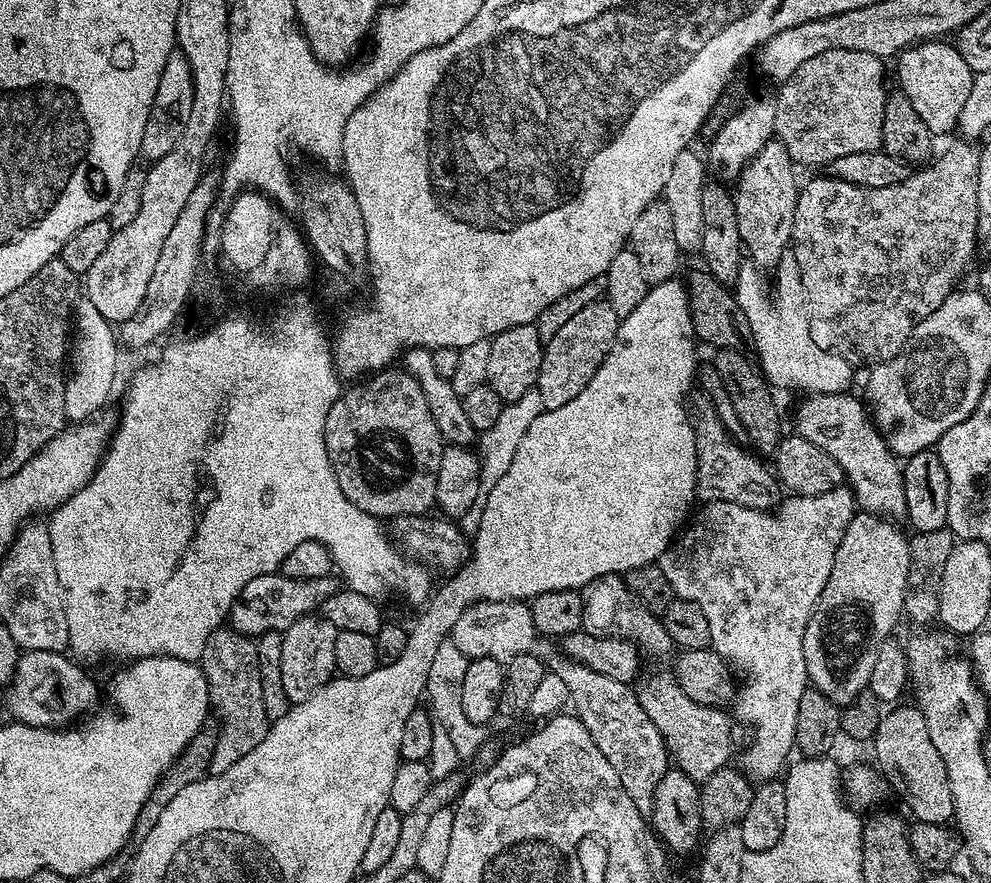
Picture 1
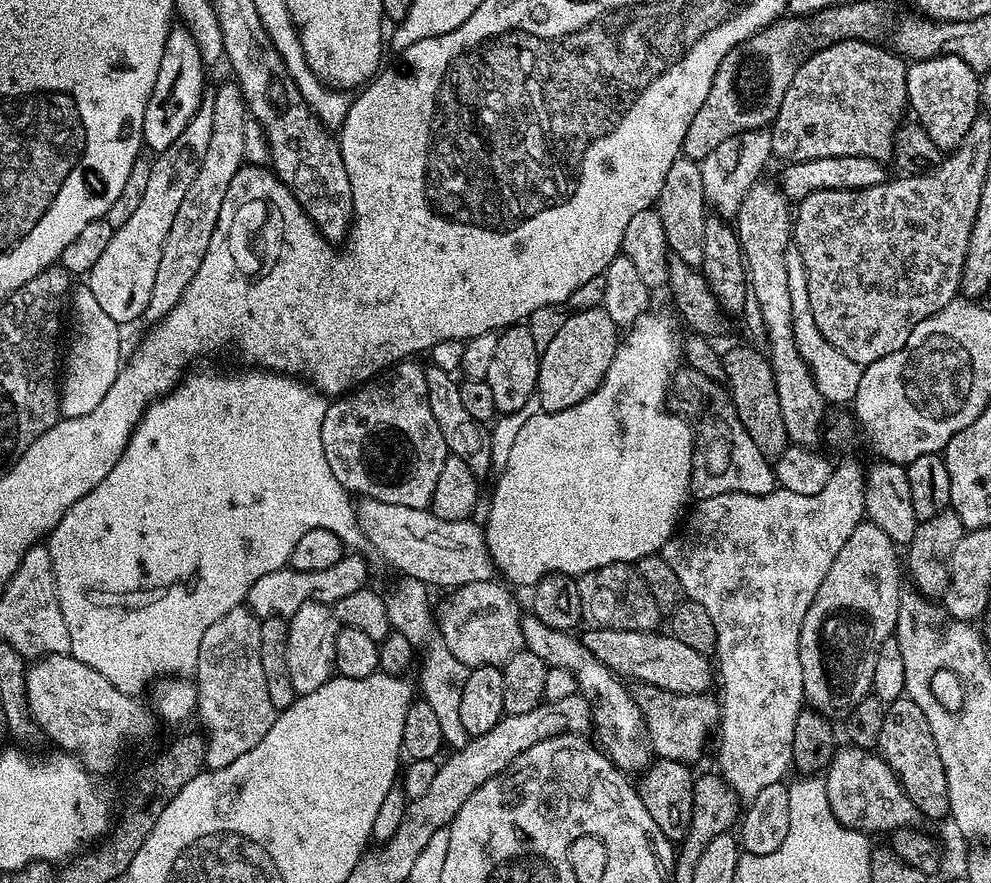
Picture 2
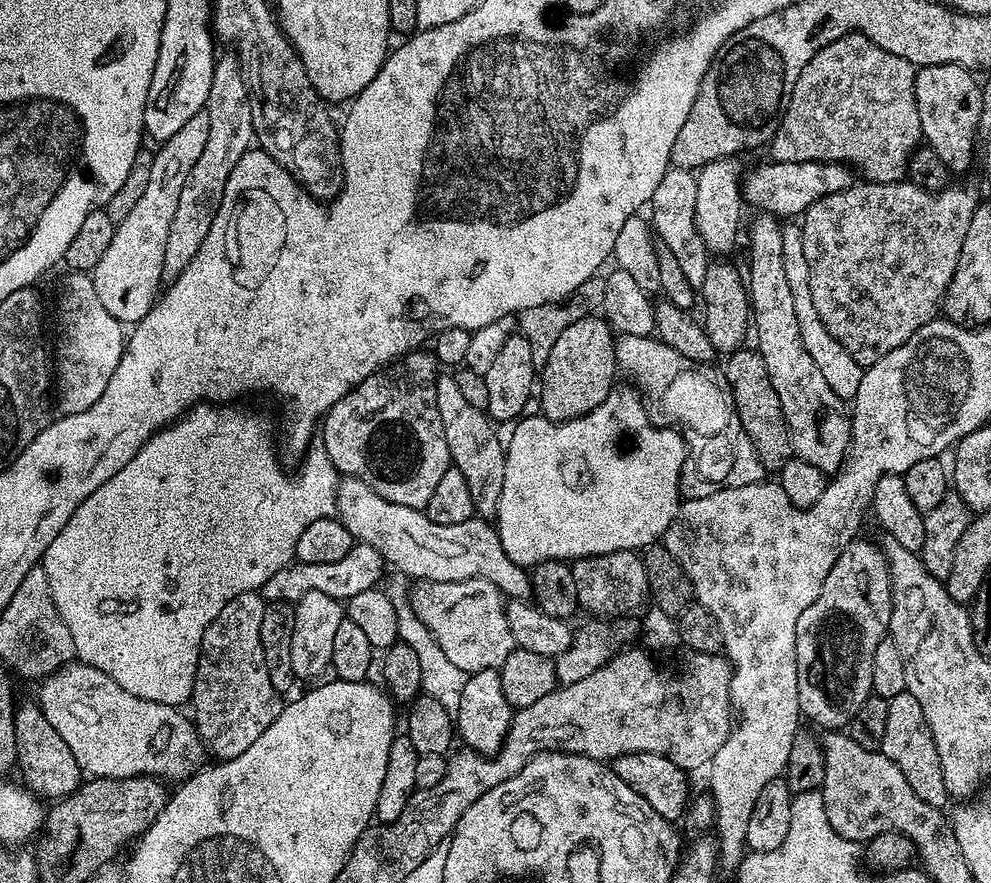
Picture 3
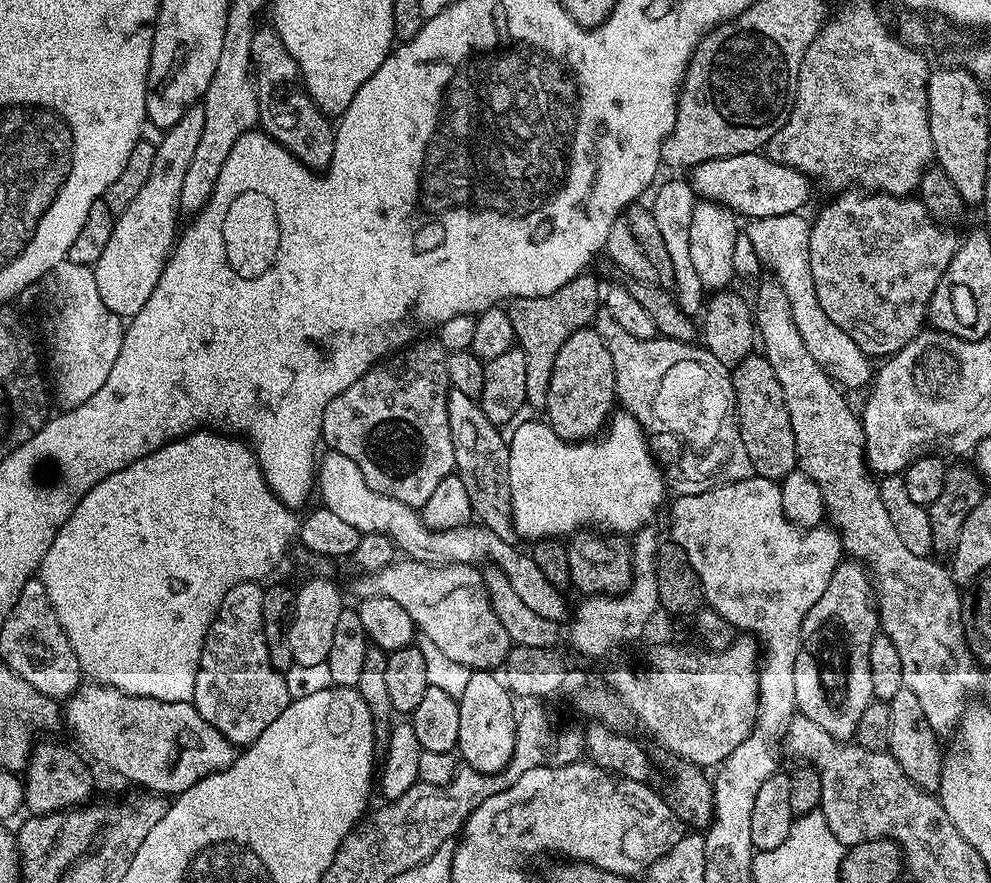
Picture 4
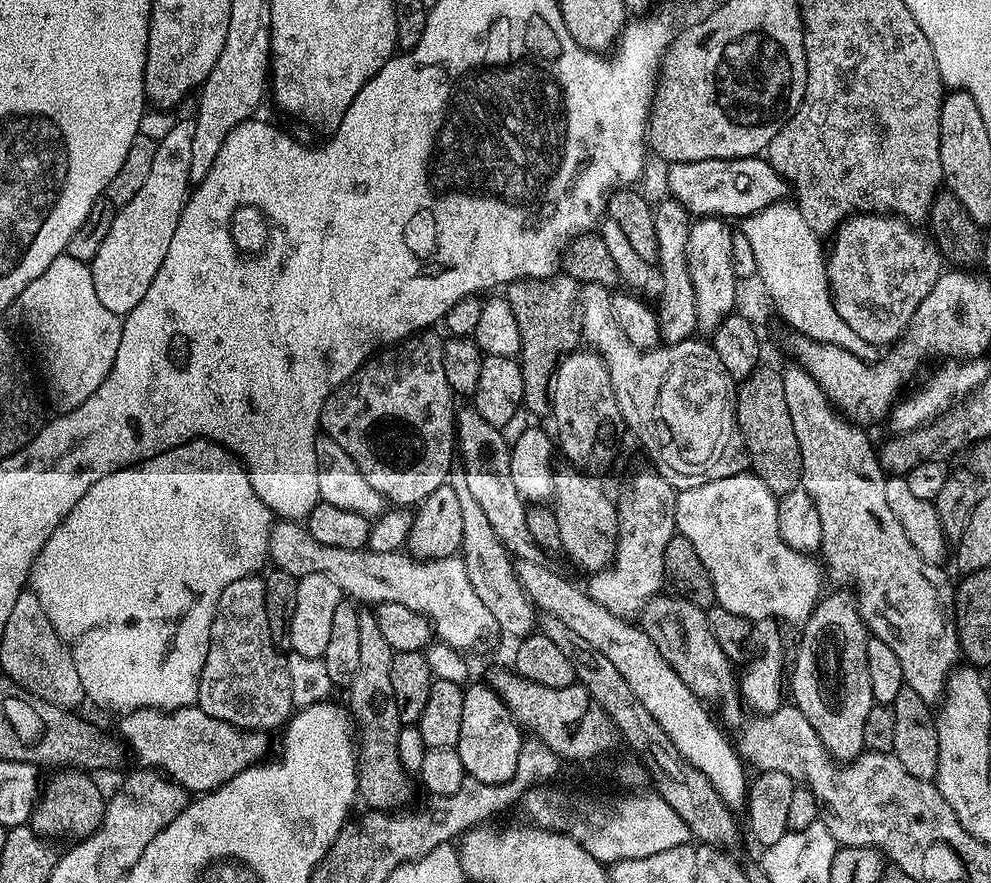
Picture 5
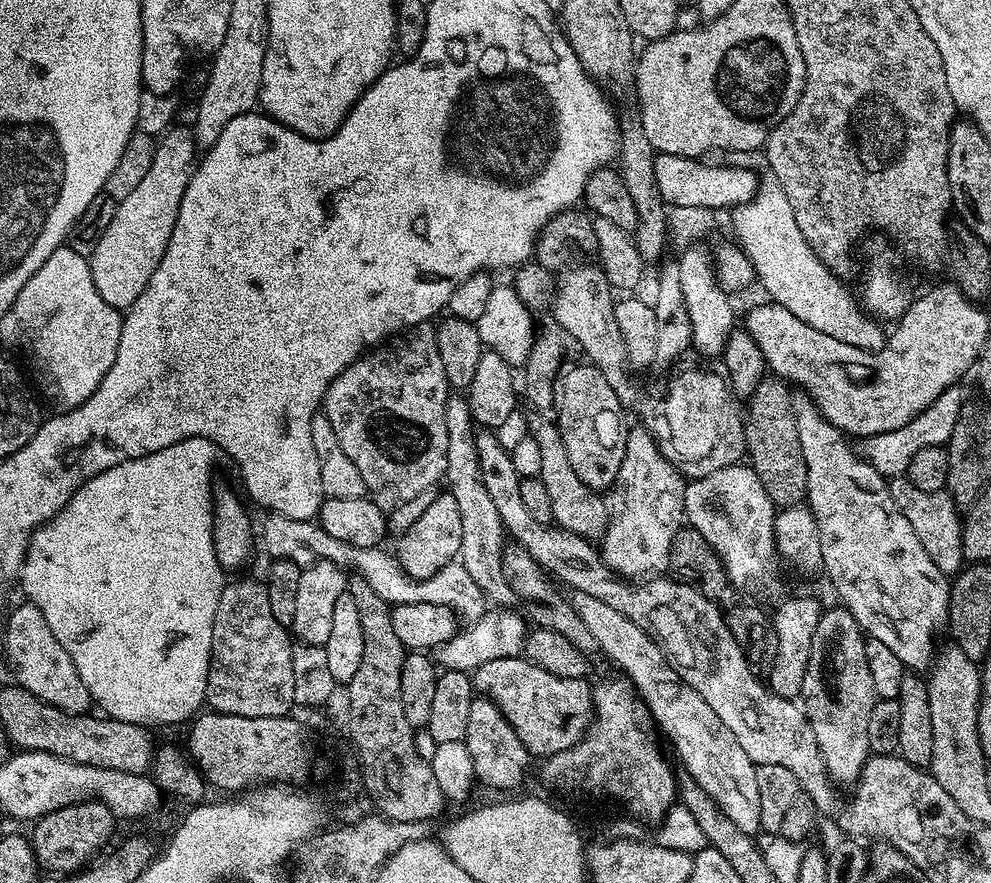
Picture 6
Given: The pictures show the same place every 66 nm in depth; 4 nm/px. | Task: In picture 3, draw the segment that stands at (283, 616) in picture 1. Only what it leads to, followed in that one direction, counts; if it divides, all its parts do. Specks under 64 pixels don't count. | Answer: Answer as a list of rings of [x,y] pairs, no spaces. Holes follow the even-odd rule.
[[[353,543],[350,554],[345,554],[338,562],[289,562],[273,572],[272,576],[264,581],[262,595],[265,601],[286,600],[295,602],[306,594],[318,592],[330,594],[330,598],[346,602],[354,598],[354,594],[362,594],[362,590],[377,587],[385,579],[386,565],[382,554],[374,550],[374,546]]]

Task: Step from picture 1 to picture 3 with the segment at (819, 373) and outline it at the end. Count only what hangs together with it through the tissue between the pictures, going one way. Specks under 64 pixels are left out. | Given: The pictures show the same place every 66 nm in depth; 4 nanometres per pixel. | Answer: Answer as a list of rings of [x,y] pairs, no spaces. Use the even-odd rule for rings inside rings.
[[[790,226],[784,228],[782,234],[782,254],[784,255],[784,265],[786,266],[786,278],[790,282],[790,290],[794,290],[794,310],[798,310],[798,326],[802,330],[802,342],[806,350],[810,350],[810,358],[818,365],[818,370],[822,370],[822,378],[830,385],[830,390],[838,394],[840,399],[848,402],[858,394],[858,382],[862,382],[864,368],[854,357],[822,326],[822,318],[818,318],[818,310],[814,310],[814,302],[810,298],[810,282],[808,281],[808,271],[806,270],[806,254],[802,254],[802,234],[799,227]]]

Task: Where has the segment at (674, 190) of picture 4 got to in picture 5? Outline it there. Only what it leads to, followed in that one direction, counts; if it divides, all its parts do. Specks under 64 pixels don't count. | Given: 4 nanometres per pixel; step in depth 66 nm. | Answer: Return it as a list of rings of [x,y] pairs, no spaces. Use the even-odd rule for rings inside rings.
[[[665,198],[655,205],[652,213],[654,230],[658,234],[658,280],[660,276],[660,304],[656,317],[660,327],[660,339],[664,344],[677,344],[693,339],[698,332],[698,301],[694,299],[694,282],[686,270],[686,238],[690,213],[677,200]]]

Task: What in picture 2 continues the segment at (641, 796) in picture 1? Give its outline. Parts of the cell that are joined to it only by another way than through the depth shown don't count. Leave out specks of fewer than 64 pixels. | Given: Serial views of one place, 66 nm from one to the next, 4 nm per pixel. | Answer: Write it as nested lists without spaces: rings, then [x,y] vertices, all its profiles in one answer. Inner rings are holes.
[[[531,614],[521,615],[520,625],[526,651],[538,654],[538,658],[542,658],[542,662],[546,662],[549,668],[561,668],[571,672],[572,677],[576,679],[579,695],[591,701],[591,727],[594,732],[596,728],[595,739],[612,765],[625,774],[643,773],[652,763],[654,753],[644,731],[642,710],[636,702],[635,695],[630,690],[628,692],[624,686],[625,681],[606,666],[602,666],[602,662],[598,662],[598,658],[594,658],[594,654],[586,650],[583,639],[576,637],[575,640],[571,631],[554,630]]]

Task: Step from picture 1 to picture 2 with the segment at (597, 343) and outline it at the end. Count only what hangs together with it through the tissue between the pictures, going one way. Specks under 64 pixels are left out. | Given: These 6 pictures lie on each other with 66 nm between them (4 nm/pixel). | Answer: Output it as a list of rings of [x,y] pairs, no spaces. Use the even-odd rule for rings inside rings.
[[[602,306],[571,313],[566,322],[562,322],[562,330],[550,338],[550,346],[546,346],[540,353],[535,395],[539,411],[570,410],[570,406],[576,406],[594,394],[606,370],[610,370],[617,343],[618,325]]]

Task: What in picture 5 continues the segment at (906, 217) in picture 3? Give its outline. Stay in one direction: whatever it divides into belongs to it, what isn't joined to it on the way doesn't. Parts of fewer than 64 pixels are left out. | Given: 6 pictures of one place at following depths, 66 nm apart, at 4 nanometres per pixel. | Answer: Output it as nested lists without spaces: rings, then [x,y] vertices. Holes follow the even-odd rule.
[[[861,212],[857,215],[849,216],[831,237],[831,240],[833,239],[832,249],[830,247],[827,249],[826,263],[828,266],[828,288],[832,291],[834,310],[838,310],[838,318],[842,318],[842,322],[846,322],[846,326],[850,326],[850,330],[854,330],[854,334],[858,334],[858,338],[865,340],[869,346],[876,346],[876,344],[891,346],[895,344],[904,335],[908,325],[912,323],[914,310],[922,302],[922,298],[926,298],[926,294],[930,294],[930,289],[934,287],[934,282],[938,282],[940,277],[942,271],[940,250],[936,247],[935,240],[932,239],[927,231],[919,232],[916,228],[919,227],[915,223],[905,220],[903,216],[878,212]]]

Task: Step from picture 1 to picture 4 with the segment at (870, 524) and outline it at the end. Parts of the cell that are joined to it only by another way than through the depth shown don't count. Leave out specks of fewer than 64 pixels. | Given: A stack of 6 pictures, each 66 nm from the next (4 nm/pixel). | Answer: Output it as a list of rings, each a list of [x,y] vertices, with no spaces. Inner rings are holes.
[[[840,563],[830,578],[830,586],[810,606],[802,622],[800,649],[794,662],[794,698],[799,715],[822,726],[837,742],[848,742],[855,737],[858,720],[874,699],[868,655],[879,626],[874,589],[864,565]]]

